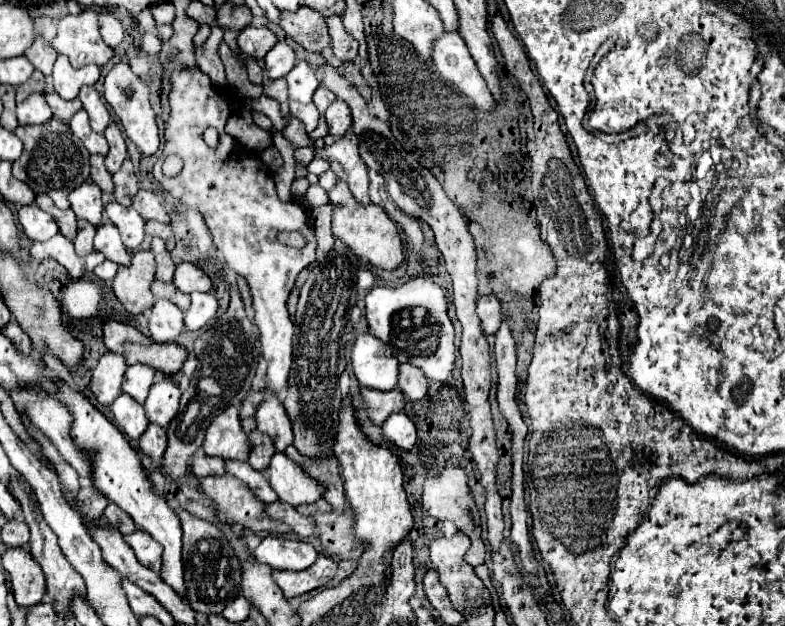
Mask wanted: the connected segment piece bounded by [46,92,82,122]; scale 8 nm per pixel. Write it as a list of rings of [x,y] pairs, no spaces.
[[[48,92],[48,94],[46,94],[46,102],[48,102],[48,106],[52,108],[54,118],[58,118],[58,120],[62,120],[62,122],[68,122],[78,110],[82,110],[82,104],[80,104],[78,98],[66,102],[66,100],[62,100],[56,92]]]

